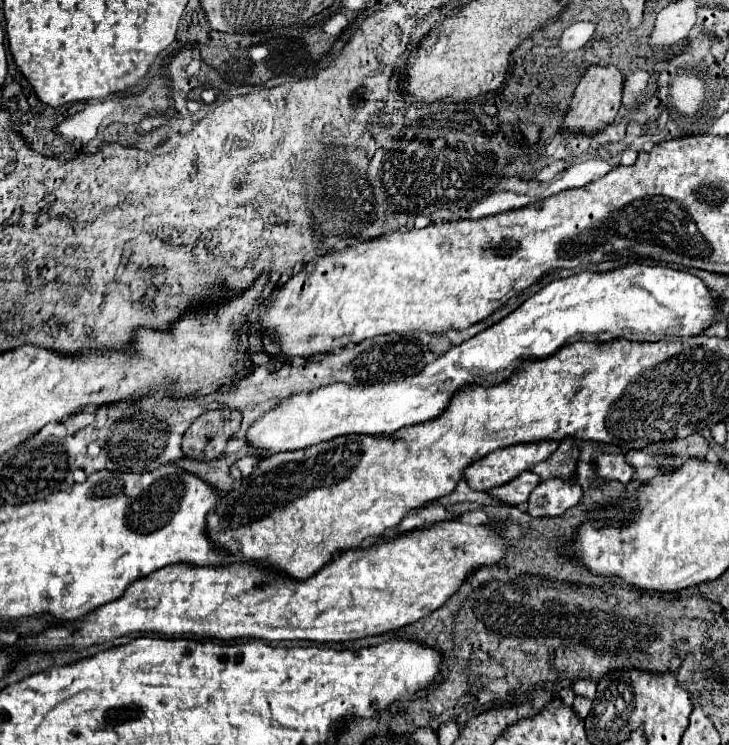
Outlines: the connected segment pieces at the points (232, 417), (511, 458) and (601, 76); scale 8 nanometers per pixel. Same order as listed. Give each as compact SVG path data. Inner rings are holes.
M216 409L196 419L184 433L182 451L188 457L212 461L224 455L228 439L240 429L242 415L238 409Z
M536 441L492 451L484 459L474 461L466 469L464 479L474 491L490 491L494 487L506 485L520 473L550 457L558 445L558 441Z
M592 65L584 77L580 79L574 97L570 101L566 119L562 129L564 131L582 131L582 129L590 129L590 131L602 131L606 125L610 125L620 107L622 107L622 89L624 89L624 77L620 73L620 69L616 69L614 65L608 67L600 67L600 65Z

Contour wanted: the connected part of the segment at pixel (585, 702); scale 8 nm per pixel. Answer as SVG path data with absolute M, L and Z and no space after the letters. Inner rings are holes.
M576 697L576 701L574 701L574 705L572 705L572 709L574 709L574 713L580 717L580 719L586 719L586 715L590 713L590 707L592 707L592 703L590 703L590 699L584 699L584 697Z

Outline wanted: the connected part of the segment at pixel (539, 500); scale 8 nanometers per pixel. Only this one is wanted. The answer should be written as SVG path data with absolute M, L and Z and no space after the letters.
M550 479L542 481L528 499L528 513L532 517L558 517L566 509L578 505L584 497L582 485L572 479Z

